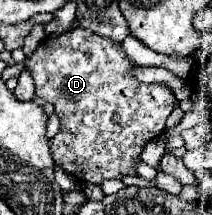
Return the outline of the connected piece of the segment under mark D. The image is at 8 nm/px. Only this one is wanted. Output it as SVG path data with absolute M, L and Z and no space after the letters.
M70 28L60 36L46 36L32 58L26 60L36 84L36 96L52 102L60 116L60 132L50 140L52 156L58 168L76 180L102 184L108 178L136 176L134 162L140 160L144 146L166 132L166 118L176 106L176 96L168 84L142 84L134 76L134 64L126 58L122 44L94 34L88 28Z

